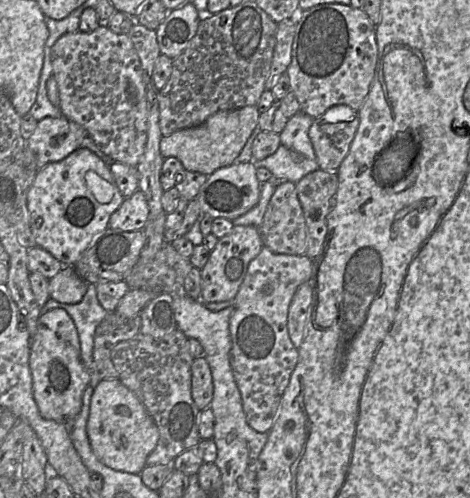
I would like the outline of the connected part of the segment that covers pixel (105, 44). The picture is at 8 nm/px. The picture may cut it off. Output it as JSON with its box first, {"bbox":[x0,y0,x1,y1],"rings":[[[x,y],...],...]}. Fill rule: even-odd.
{"bbox":[50,25,149,167],"rings":[[[99,25],[90,33],[80,30],[66,33],[52,46],[50,55],[62,115],[84,127],[88,137],[110,159],[137,167],[145,151],[149,120],[141,63],[128,35],[116,34],[106,25]]]}

